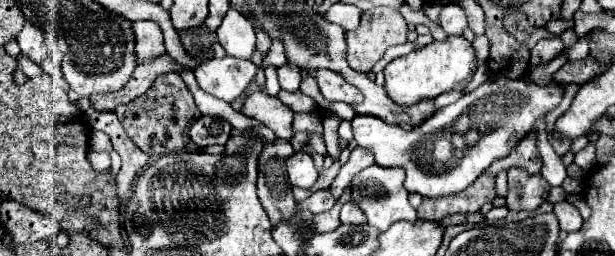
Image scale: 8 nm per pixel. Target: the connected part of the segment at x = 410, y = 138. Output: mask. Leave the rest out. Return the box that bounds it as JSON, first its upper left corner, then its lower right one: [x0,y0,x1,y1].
[351,76,561,198]

